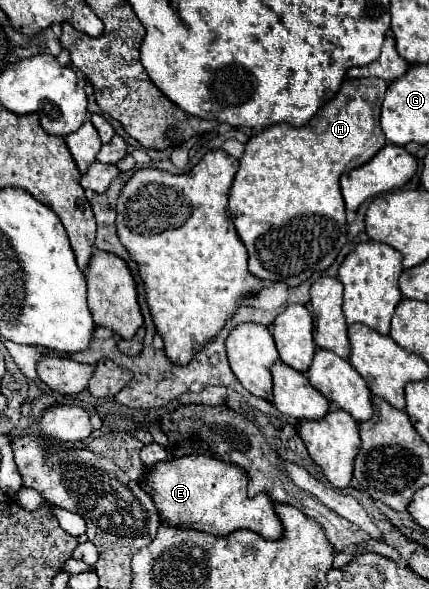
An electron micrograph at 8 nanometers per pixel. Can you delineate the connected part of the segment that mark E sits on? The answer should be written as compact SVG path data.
M187 455L187 457L155 463L147 471L145 483L151 489L149 495L159 511L161 521L171 527L197 529L197 531L205 531L211 535L229 535L239 529L249 529L249 531L259 533L265 539L279 539L283 535L281 521L277 519L277 513L273 511L273 501L265 493L249 497L247 495L247 473L237 465L229 465L229 463L223 463L219 459L205 457L205 455Z

